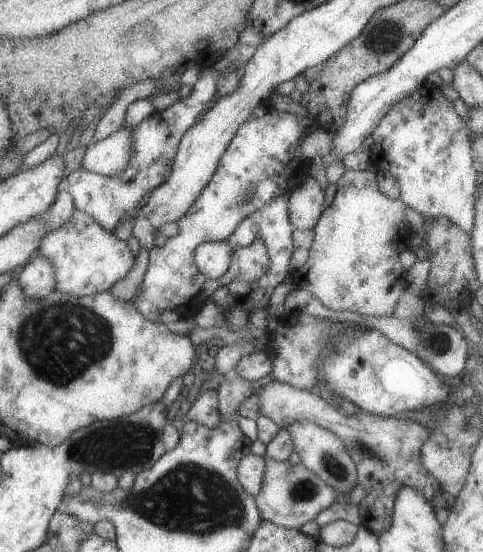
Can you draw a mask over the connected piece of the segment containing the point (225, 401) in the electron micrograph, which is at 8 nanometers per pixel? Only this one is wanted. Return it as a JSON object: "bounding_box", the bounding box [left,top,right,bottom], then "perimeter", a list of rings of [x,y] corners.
{"bounding_box":[216,376,254,420],"perimeter":[[[226,376],[218,385],[216,392],[218,393],[217,409],[223,420],[237,419],[238,405],[246,398],[254,393],[249,380],[244,380],[235,376]]]}

